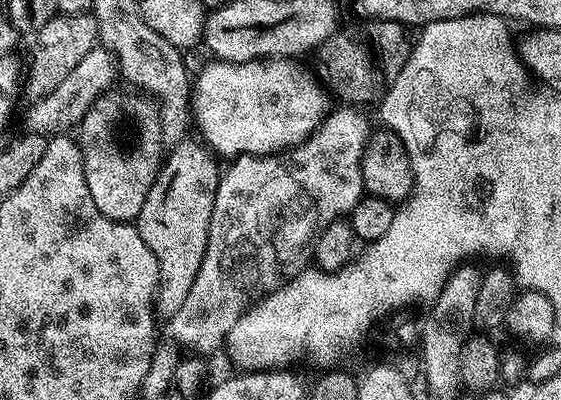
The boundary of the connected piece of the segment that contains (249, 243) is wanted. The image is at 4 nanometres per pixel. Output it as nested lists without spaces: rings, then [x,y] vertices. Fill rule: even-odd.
[[[341,108],[345,110],[334,109],[326,113],[314,134],[309,135],[304,142],[298,146],[290,146],[287,150],[282,150],[275,154],[238,154],[224,167],[221,179],[215,192],[215,204],[211,208],[211,224],[207,232],[207,252],[203,256],[203,264],[199,264],[199,276],[195,276],[195,284],[191,284],[191,292],[187,292],[187,300],[183,300],[183,308],[175,312],[168,319],[169,334],[181,346],[194,346],[192,348],[198,355],[210,356],[217,349],[226,345],[231,328],[247,313],[247,307],[250,305],[249,290],[263,290],[261,292],[270,292],[277,289],[282,284],[289,281],[298,273],[299,266],[296,262],[300,260],[301,253],[308,251],[312,247],[316,237],[321,231],[325,230],[333,222],[338,221],[342,216],[347,216],[355,208],[355,204],[365,194],[365,180],[363,178],[363,158],[365,150],[371,139],[371,129],[369,122],[364,118],[362,111],[357,108]]]

